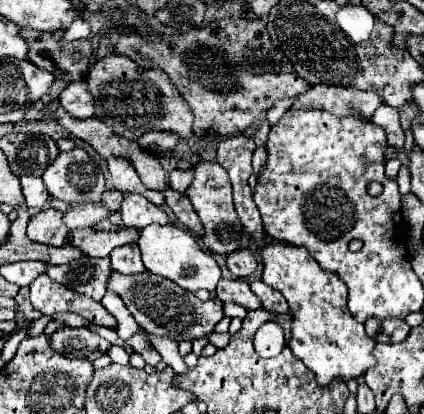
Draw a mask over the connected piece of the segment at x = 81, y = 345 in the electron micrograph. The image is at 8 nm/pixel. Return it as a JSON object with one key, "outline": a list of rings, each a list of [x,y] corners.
{"outline":[[[62,328],[52,334],[52,346],[68,358],[86,358],[92,350],[110,350],[110,342],[90,332],[88,328]]]}

